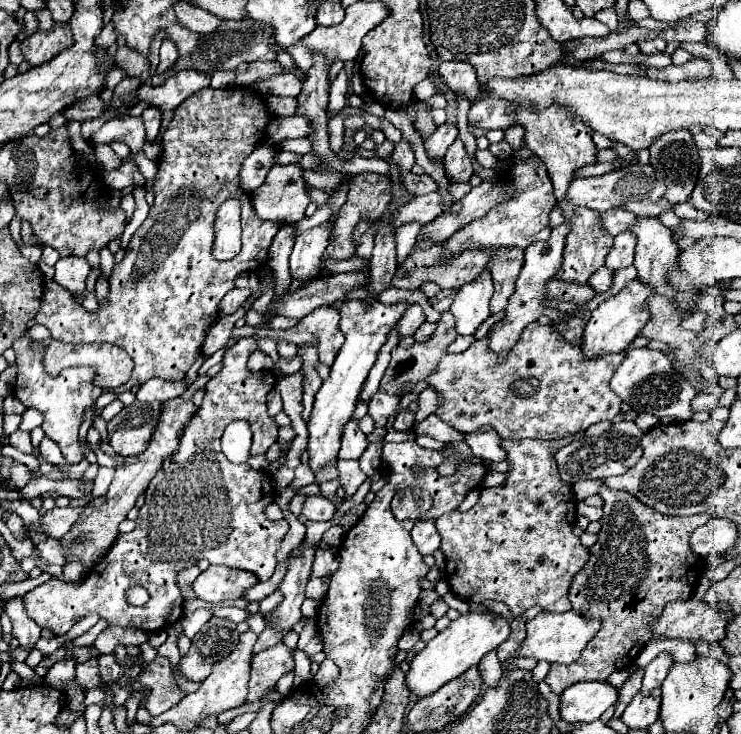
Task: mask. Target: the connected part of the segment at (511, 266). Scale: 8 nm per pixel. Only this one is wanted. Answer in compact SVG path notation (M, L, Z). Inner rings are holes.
M497 249L493 253L493 261L489 263L495 285L495 293L491 297L491 315L505 311L505 305L513 295L521 265L523 265L523 249Z

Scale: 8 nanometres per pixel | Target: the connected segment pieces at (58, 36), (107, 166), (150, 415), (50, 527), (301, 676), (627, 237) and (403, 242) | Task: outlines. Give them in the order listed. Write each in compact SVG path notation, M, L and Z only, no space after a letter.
M53 25L51 31L37 31L21 43L25 61L35 67L51 61L57 53L73 45L73 35L67 25Z
M101 144L94 147L97 163L106 171L118 169L122 165L122 160L108 144Z
M135 401L129 407L123 407L121 413L117 413L109 423L107 423L107 435L109 435L109 445L119 453L121 457L133 457L145 449L149 443L149 437L153 435L153 429L157 427L161 415L161 403L139 403Z
M55 507L55 509L47 511L41 517L37 529L43 531L51 539L61 539L73 527L73 523L79 519L79 515L81 515L83 509L85 507L79 507L79 509L71 509L71 507L59 509L59 507Z
M293 651L293 659L295 659L295 687L303 685L305 681L311 681L311 671L309 671L309 657L305 651Z
M629 231L617 235L617 237L615 237L615 245L613 245L613 249L609 251L605 265L607 265L609 269L613 269L613 271L633 265L635 243L637 243L637 239L635 239L633 233L629 233Z
M409 223L409 225L401 225L397 229L397 235L395 235L395 241L397 241L397 259L399 263L409 255L409 251L413 249L413 243L415 243L415 237L419 235L421 231L421 223Z

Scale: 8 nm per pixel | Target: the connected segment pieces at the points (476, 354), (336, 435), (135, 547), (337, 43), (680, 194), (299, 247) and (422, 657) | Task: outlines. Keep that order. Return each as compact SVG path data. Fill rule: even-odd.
M527 325L525 333L517 339L513 349L507 355L497 355L489 349L489 337L481 337L471 343L465 353L445 355L437 365L435 373L427 377L427 387L439 393L439 407L435 415L453 425L453 429L463 433L473 433L481 427L495 429L503 439L561 439L567 435L583 433L595 423L611 421L621 413L621 399L611 391L609 381L623 361L623 353L603 355L587 361L579 345L569 345L561 341L559 333L551 325Z
M349 299L343 303L341 307L341 331L345 333L345 343L339 349L331 373L329 377L323 381L321 389L317 391L315 397L315 405L313 405L313 413L311 419L307 423L309 427L309 467L313 471L325 467L329 461L337 459L337 449L339 449L339 439L341 439L341 429L345 425L345 421L349 421L349 417L353 415L357 401L359 401L359 393L361 387L369 375L369 369L375 365L377 361L377 353L379 349L385 345L389 331L397 325L397 321L403 317L405 309L409 307L409 303L399 301L399 303L379 303L379 301L359 301L359 299Z
M253 337L239 339L233 347L227 349L223 359L223 369L207 383L205 399L193 419L187 423L187 429L183 429L183 435L179 437L179 449L171 459L173 469L157 471L157 475L151 479L145 495L145 505L139 509L143 517L137 517L137 527L131 533L123 533L115 539L109 553L99 561L91 573L79 581L79 583L63 583L59 579L49 579L47 583L35 587L27 595L23 595L25 609L29 617L41 627L53 631L53 635L65 635L77 617L85 617L87 613L99 613L103 619L107 619L111 625L117 627L137 627L143 631L157 631L167 625L173 625L181 619L183 611L183 597L177 587L177 573L181 569L187 569L195 565L199 559L211 559L215 565L227 565L251 571L259 577L259 581L267 581L277 565L275 551L279 549L285 533L289 531L287 521L269 521L265 517L265 507L275 499L275 489L271 475L265 471L251 469L249 463L235 465L231 463L223 451L221 451L221 435L223 429L235 421L245 419L251 425L253 431L253 445L251 453L267 453L267 449L277 441L277 429L273 417L269 417L265 407L267 393L275 387L275 375L273 371L259 371L251 373L247 369L249 355L257 349L257 343ZM141 585L149 591L151 599L143 607L133 607L125 599L125 591L129 587Z
M357 1L353 5L349 5L345 9L345 19L339 25L331 25L331 27L317 27L313 33L309 33L309 37L303 37L299 43L291 45L287 49L289 55L293 55L297 67L301 71L309 71L311 69L311 55L313 53L321 53L327 57L329 63L341 59L341 61L355 61L359 57L359 49L361 49L361 39L373 29L377 27L385 17L389 15L389 7L383 1Z
M671 131L661 135L651 147L651 165L657 173L657 179L663 181L667 185L665 191L665 199L671 203L683 203L689 199L695 181L697 181L697 173L699 173L699 155L697 155L697 147L693 141L693 135L689 131Z
M323 223L295 237L295 247L291 251L291 277L301 281L311 281L319 273L319 257L329 245L331 223Z
M469 611L459 619L451 621L445 631L437 633L437 637L433 637L427 647L413 657L405 683L413 695L425 697L467 671L471 665L477 665L481 657L489 651L495 651L505 641L505 637L509 637L509 621L503 615L493 611Z

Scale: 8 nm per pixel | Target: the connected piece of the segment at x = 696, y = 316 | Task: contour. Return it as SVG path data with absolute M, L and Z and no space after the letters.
M698 311L694 313L693 315L691 315L690 317L688 317L687 319L685 319L682 322L682 326L685 329L699 333L702 331L705 318L706 318L705 313L702 311Z

